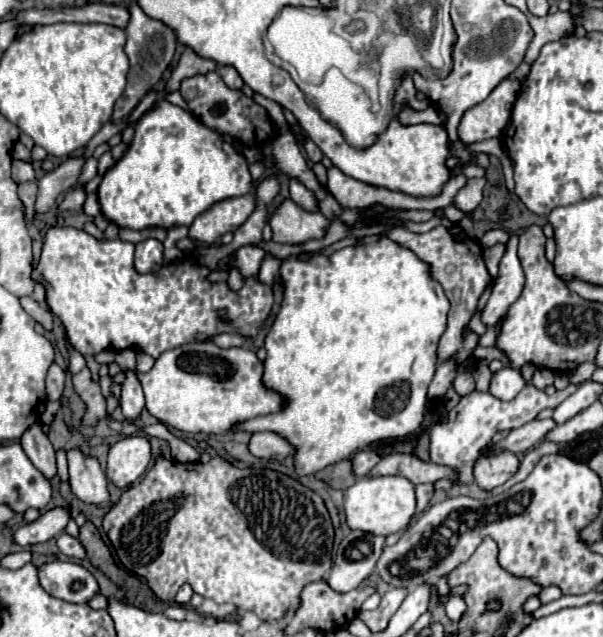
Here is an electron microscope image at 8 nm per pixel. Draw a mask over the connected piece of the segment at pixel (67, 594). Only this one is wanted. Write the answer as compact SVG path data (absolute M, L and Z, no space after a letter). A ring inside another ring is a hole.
M46 562L38 568L38 580L48 594L74 604L86 604L98 592L94 576L76 562Z

